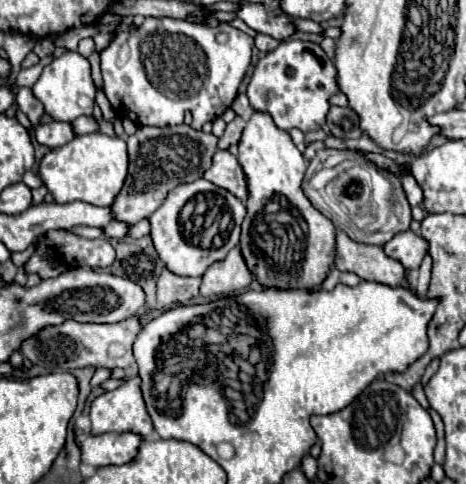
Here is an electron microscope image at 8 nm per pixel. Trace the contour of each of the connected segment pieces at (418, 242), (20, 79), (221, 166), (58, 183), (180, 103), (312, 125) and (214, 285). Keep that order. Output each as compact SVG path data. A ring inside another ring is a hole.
M408 230L408 232L396 234L388 244L384 244L384 252L386 256L398 260L406 268L406 272L412 272L420 268L422 258L428 252L428 244L424 238Z
M47 56L42 58L36 66L32 66L28 69L21 69L16 79L17 86L32 88L40 77L44 66L50 64L53 60L53 56Z
M218 150L214 154L214 164L204 176L212 184L228 190L234 194L238 200L246 202L248 200L248 180L246 174L242 172L242 166L238 164L238 158L232 156L228 150Z
M100 132L76 136L62 148L48 152L38 166L38 172L58 204L80 200L94 206L112 206L124 186L128 172L126 142L122 138L110 138Z
M144 18L138 28L118 32L100 54L104 92L114 112L130 118L136 126L176 126L190 114L190 126L202 130L206 122L222 116L236 98L238 86L250 66L252 46L252 36L226 22L212 28L174 18ZM218 34L228 34L228 40L218 42ZM146 50L166 50L166 60L154 64L150 56L148 60L144 58ZM146 64L150 64L150 80Z
M302 40L282 42L276 50L260 58L248 84L248 98L254 110L268 112L282 130L298 128L304 134L318 132L326 124L326 114L332 106L330 98L338 92L334 60L330 60L318 44Z
M236 246L228 252L224 260L212 264L204 276L200 294L202 296L218 296L218 294L232 294L236 290L244 290L254 280L254 274L248 270L242 250Z

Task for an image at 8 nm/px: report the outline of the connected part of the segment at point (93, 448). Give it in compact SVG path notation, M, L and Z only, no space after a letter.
M76 430L76 442L82 448L82 462L96 468L102 466L122 466L138 456L142 446L142 436L134 432L108 432L102 436L90 436Z

